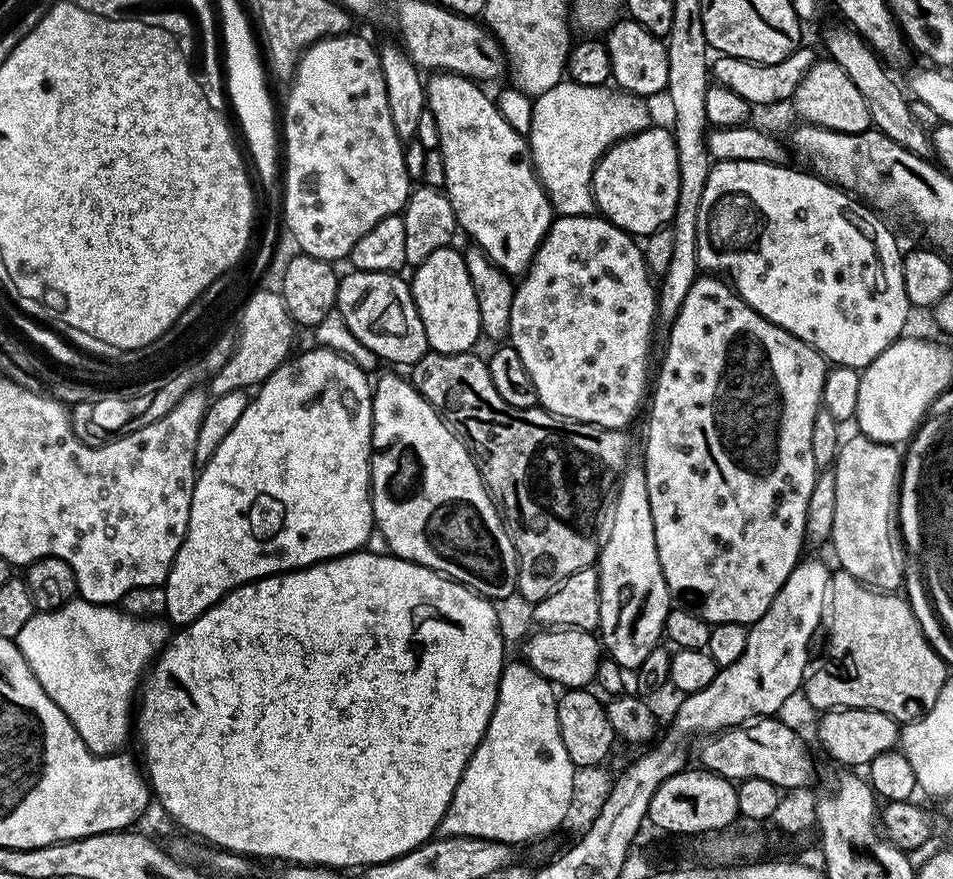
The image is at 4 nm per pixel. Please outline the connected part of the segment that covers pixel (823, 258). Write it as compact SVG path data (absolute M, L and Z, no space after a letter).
M721 160L713 163L706 178L706 191L702 193L702 206L698 206L698 262L705 273L727 278L736 293L758 314L762 314L762 318L802 338L802 342L820 351L825 360L833 365L863 370L870 362L874 362L874 358L878 358L878 354L882 354L882 350L886 350L886 346L901 339L906 332L904 327L908 324L910 305L906 298L906 286L902 282L902 248L896 245L891 230L879 220L881 217L867 203L853 198L845 189L820 179L811 171L795 172L792 168L784 167L783 163L767 164L749 160Z

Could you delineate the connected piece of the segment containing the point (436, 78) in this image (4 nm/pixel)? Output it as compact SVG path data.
M437 72L426 80L428 94L427 111L434 114L438 122L439 152L446 166L443 191L454 206L459 231L469 236L471 243L480 248L506 275L519 278L527 272L538 246L544 240L554 219L552 204L536 177L532 164L532 152L525 136L518 134L498 110L495 99L483 92L481 85L465 76L453 72Z

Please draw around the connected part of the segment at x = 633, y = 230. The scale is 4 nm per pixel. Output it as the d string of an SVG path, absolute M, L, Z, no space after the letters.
M649 126L604 151L592 175L595 211L633 238L671 225L678 206L678 150L667 127Z

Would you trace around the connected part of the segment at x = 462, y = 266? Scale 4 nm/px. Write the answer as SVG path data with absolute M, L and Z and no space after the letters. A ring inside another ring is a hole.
M449 246L442 250L434 250L426 262L415 265L413 276L410 276L412 301L416 304L418 314L422 318L422 326L426 330L429 349L442 354L462 354L471 352L477 346L476 339L481 339L480 315L478 314L478 298L474 298L474 286L470 286L470 274L466 274L466 262L463 251Z

